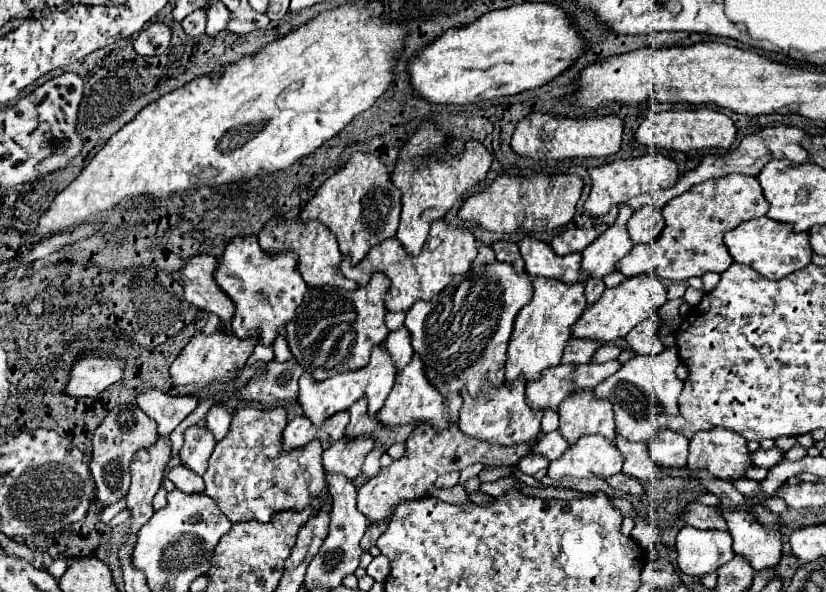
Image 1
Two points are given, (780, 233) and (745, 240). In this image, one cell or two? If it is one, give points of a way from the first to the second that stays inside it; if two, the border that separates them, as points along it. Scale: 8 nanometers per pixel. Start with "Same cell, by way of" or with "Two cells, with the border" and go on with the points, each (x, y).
Same cell, by way of (757, 249)

